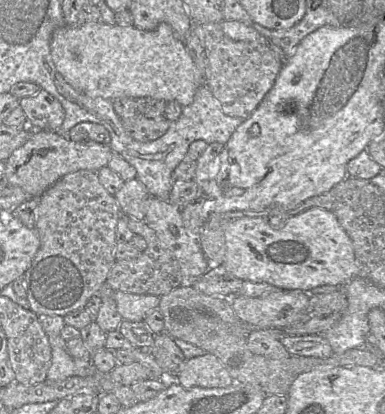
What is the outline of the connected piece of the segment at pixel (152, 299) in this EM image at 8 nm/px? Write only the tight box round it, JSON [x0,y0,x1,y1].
[113,291,160,322]

